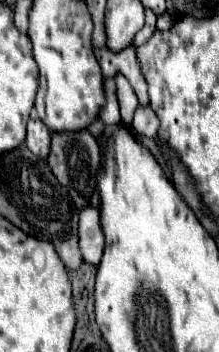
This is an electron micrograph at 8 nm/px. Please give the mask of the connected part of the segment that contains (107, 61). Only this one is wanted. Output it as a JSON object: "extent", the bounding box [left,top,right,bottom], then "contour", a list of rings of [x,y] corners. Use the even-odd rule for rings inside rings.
{"extent":[95,46,149,104],"contour":[[[127,46],[121,52],[109,52],[109,50],[95,48],[95,54],[97,54],[97,60],[101,64],[101,72],[105,78],[113,78],[117,72],[121,72],[129,80],[129,84],[135,88],[139,104],[149,102],[147,84],[143,80],[137,60],[135,60],[135,46]]]}

